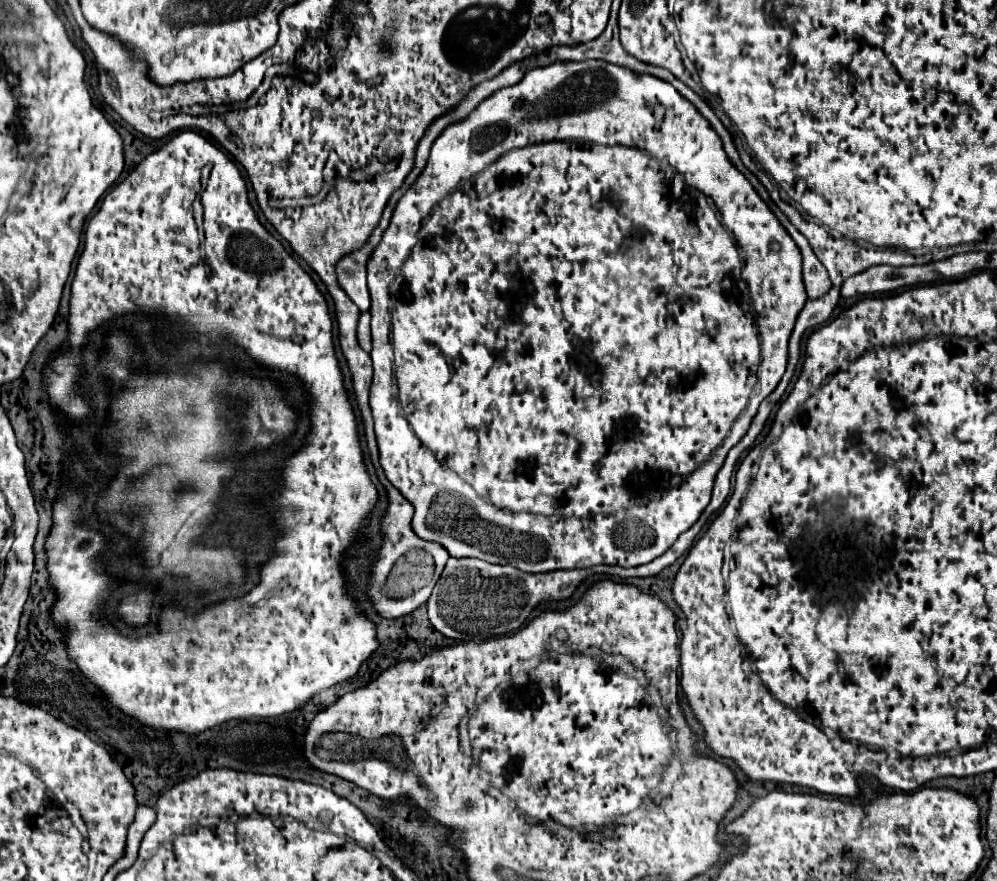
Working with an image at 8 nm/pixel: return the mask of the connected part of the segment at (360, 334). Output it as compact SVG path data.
M363 312L361 318L359 318L359 328L357 328L357 340L359 340L359 346L365 350L365 352L371 352L371 314L369 312Z

